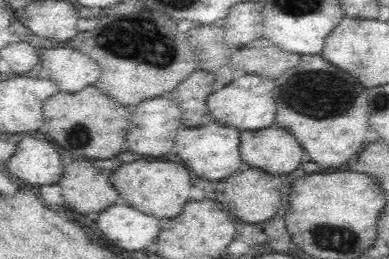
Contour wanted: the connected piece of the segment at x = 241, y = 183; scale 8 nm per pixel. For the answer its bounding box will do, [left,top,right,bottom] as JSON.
[220,167,282,224]

